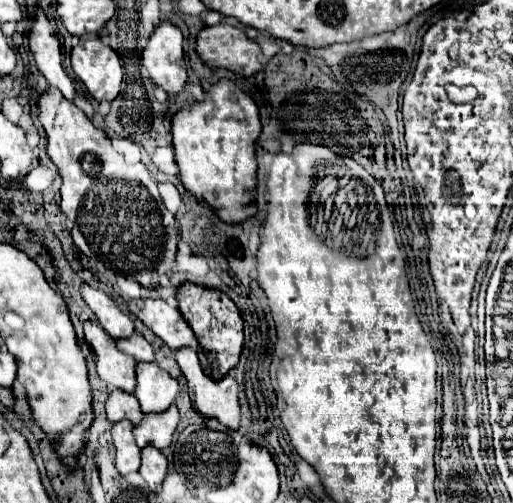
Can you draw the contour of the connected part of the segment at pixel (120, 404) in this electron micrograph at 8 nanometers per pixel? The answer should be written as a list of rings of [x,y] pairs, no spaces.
[[[112,390],[108,400],[106,400],[106,412],[110,422],[120,422],[120,420],[130,420],[134,426],[138,426],[144,418],[138,400],[134,394],[126,394],[122,390]]]

